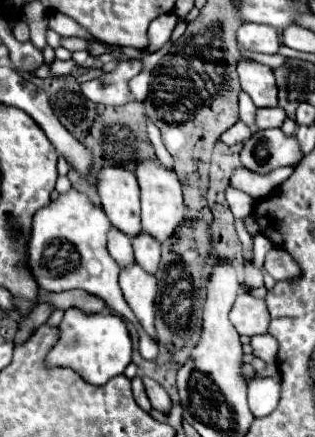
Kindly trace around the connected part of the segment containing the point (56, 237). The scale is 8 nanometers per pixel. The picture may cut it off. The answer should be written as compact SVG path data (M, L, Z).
M70 189L68 193L58 195L50 205L42 207L34 219L32 219L32 235L28 243L28 267L34 275L40 291L72 291L72 289L84 289L90 295L98 295L112 313L122 317L124 321L130 321L138 329L138 351L144 359L154 361L158 355L158 345L146 331L142 331L142 325L138 319L134 319L134 313L130 311L128 303L122 297L122 291L118 287L118 273L120 267L114 263L106 249L106 235L110 231L110 221L106 213L96 207L88 195L78 193L76 189Z

